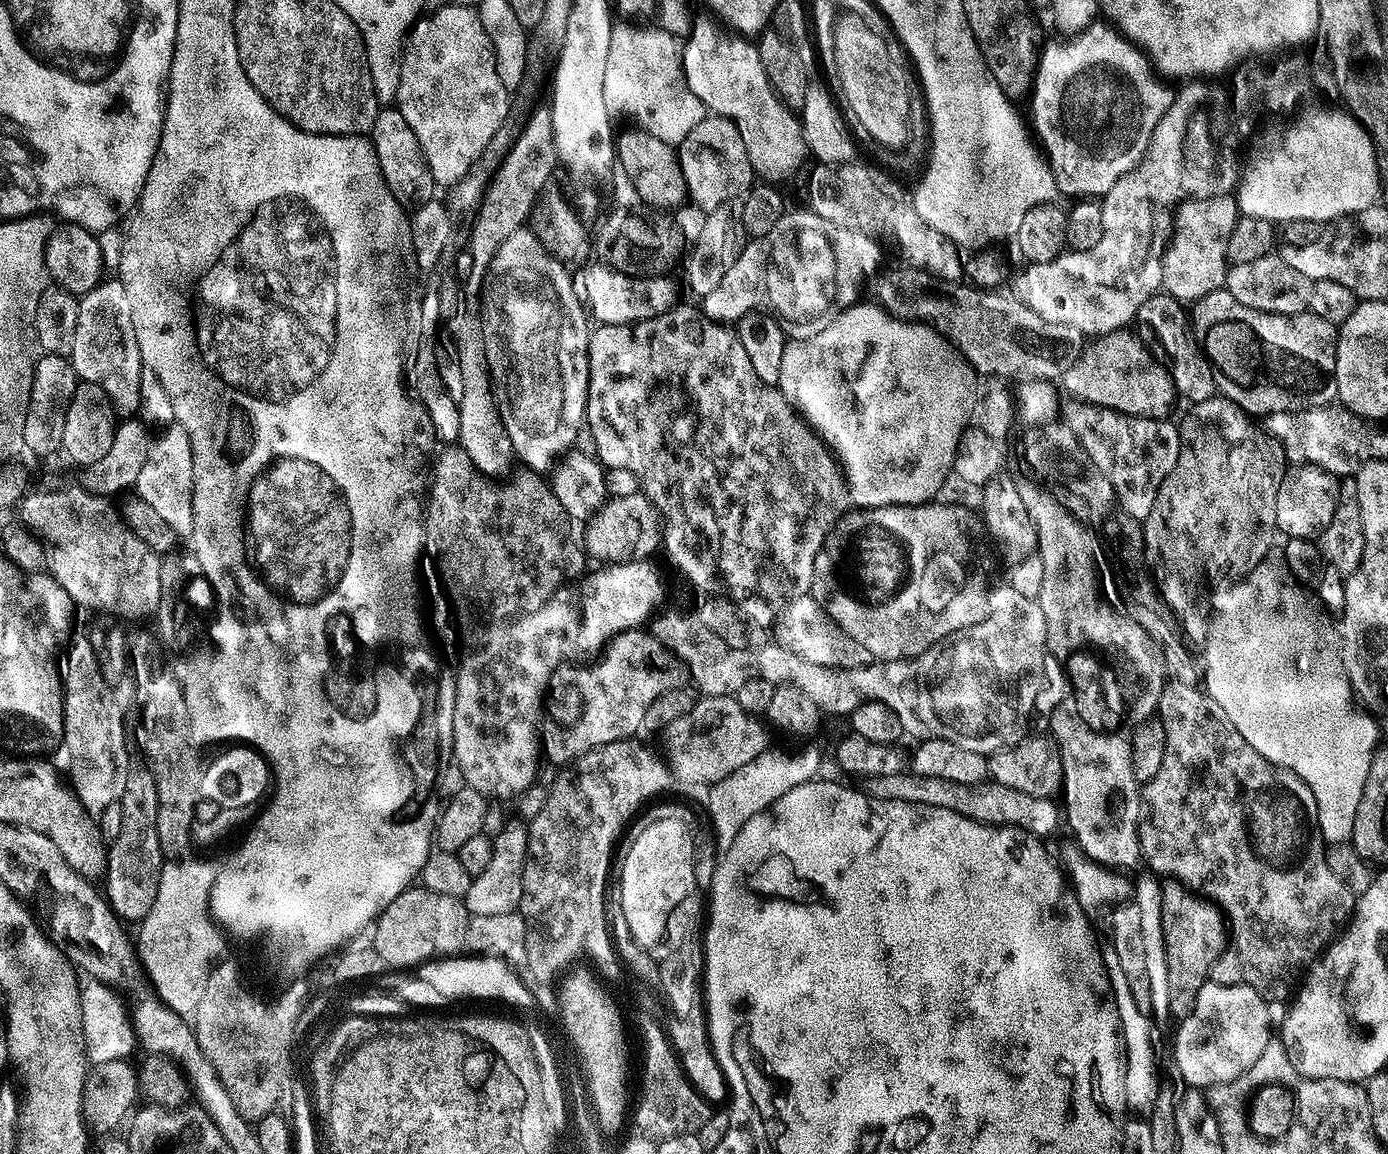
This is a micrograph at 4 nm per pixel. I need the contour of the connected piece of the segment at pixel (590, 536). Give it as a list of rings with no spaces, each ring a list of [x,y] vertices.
[[[639,491],[626,498],[608,498],[604,505],[592,513],[584,532],[584,548],[605,565],[629,564],[635,560],[648,560],[662,548],[662,521],[648,501]]]

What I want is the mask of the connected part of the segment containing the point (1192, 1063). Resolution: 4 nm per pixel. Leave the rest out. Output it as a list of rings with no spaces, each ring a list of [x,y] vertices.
[[[1205,982],[1196,995],[1194,1010],[1190,1010],[1188,1017],[1179,1021],[1178,1027],[1180,1029],[1176,1032],[1176,1045],[1172,1048],[1173,1054],[1176,1055],[1176,1068],[1187,1087],[1207,1090],[1216,1084],[1229,1084],[1254,1066],[1270,1039],[1268,1004],[1264,997],[1250,990],[1250,986]]]

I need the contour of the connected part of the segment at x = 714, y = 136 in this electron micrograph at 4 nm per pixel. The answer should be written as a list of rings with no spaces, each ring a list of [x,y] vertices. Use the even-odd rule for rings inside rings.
[[[705,115],[704,120],[698,122],[698,126],[694,126],[694,130],[690,130],[690,134],[686,134],[686,138],[678,145],[678,155],[680,169],[688,187],[687,199],[693,200],[701,208],[701,213],[713,212],[715,208],[735,201],[735,196],[743,197],[753,187],[754,173],[750,166],[750,154],[746,154],[746,142],[742,142],[742,134],[738,132],[736,123],[727,120],[725,116]]]

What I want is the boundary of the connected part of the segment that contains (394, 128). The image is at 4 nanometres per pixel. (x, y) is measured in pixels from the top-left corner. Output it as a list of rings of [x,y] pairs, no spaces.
[[[381,107],[378,118],[374,118],[370,139],[378,158],[378,166],[382,170],[382,178],[399,204],[415,206],[433,199],[435,192],[432,191],[437,191],[438,186],[426,166],[426,158],[422,154],[422,146],[418,146],[418,138],[414,138],[414,130],[410,130],[410,122],[402,118],[399,108]]]

